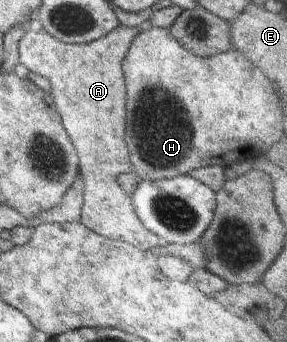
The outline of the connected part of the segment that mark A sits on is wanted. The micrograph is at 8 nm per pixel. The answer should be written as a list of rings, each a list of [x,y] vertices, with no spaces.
[[[37,17],[31,18],[27,24],[25,35],[19,42],[20,63],[24,64],[28,70],[38,73],[51,82],[50,94],[57,106],[57,111],[60,113],[63,127],[76,149],[79,158],[80,176],[85,184],[81,219],[79,221],[96,234],[115,241],[124,241],[138,247],[140,250],[148,252],[156,251],[158,248],[162,249],[167,245],[167,242],[152,234],[140,222],[134,210],[131,196],[117,182],[119,174],[131,172],[136,175],[137,172],[134,165],[131,164],[130,151],[125,141],[127,88],[125,87],[125,76],[121,64],[134,37],[141,30],[152,27],[150,20],[144,21],[137,27],[120,25],[110,31],[110,34],[87,45],[73,45],[54,38],[47,33]]]

